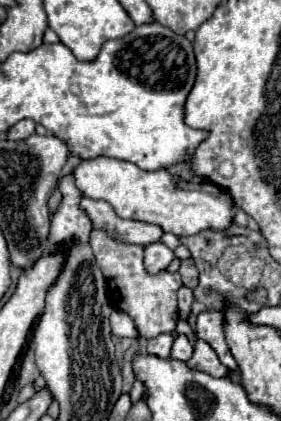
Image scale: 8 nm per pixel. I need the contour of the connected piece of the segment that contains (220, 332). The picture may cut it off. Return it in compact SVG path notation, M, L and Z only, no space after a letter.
M202 311L198 313L198 319L196 319L196 337L204 339L216 351L216 355L226 367L236 369L238 365L224 339L224 325L226 325L224 311Z

